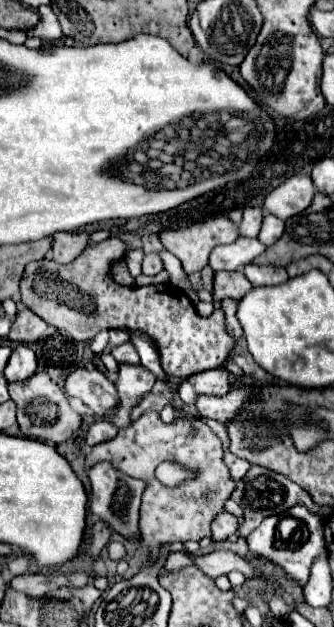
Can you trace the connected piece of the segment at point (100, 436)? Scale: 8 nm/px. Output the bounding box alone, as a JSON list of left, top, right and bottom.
[86,420,118,446]

